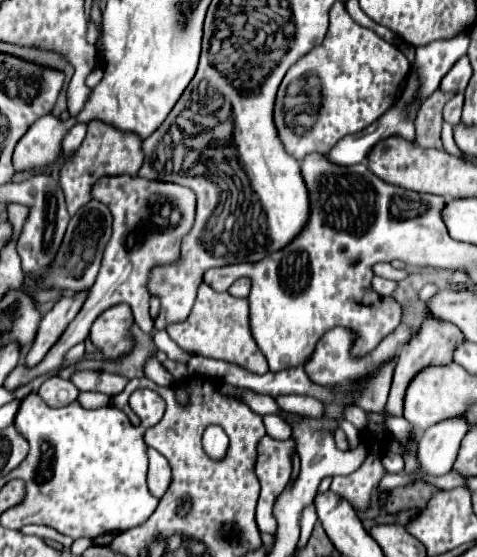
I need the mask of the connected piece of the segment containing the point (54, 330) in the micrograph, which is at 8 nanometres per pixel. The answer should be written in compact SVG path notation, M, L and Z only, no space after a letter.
M79 291L79 293L75 293L73 297L63 297L63 299L59 299L59 301L53 305L53 309L43 317L43 321L41 321L41 325L39 325L37 337L35 337L35 341L33 341L31 349L29 349L29 353L25 355L25 365L33 367L33 365L37 365L37 363L45 357L47 349L51 349L51 345L53 345L53 343L61 337L61 333L67 329L69 321L79 313L79 309L83 307L87 295L89 295L89 293Z

